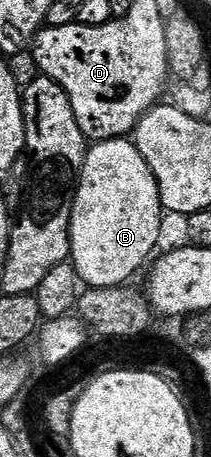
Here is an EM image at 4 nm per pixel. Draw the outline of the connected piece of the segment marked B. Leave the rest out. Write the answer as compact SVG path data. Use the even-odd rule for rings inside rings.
M111 138L89 145L80 170L80 181L76 184L70 224L70 261L81 283L88 288L131 283L132 277L143 268L144 261L146 266L157 253L160 214L162 207L154 172L150 172L146 160L142 160L142 152L138 152L135 141Z

